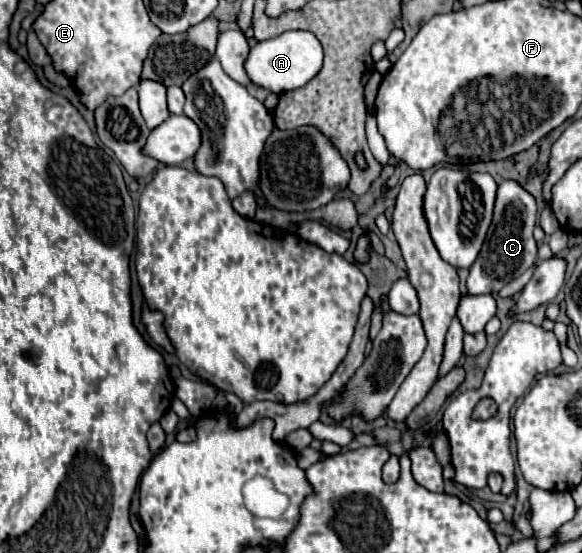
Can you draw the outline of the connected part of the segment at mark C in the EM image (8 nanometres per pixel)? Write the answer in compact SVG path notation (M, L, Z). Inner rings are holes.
M513 180L501 182L493 210L493 222L467 278L469 294L497 294L505 284L519 278L537 262L537 242L533 238L535 220L537 220L535 198L531 198L531 194L527 194L527 190L523 190Z

